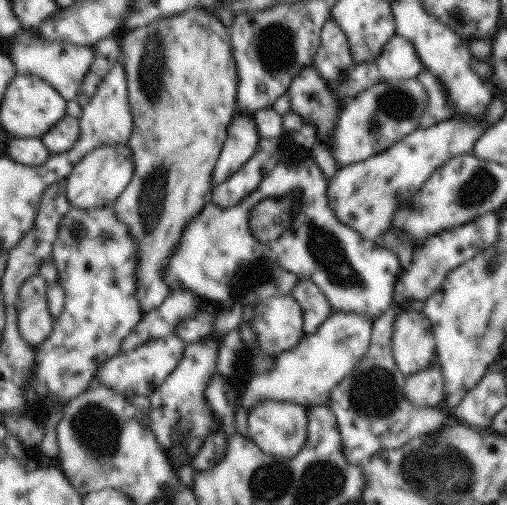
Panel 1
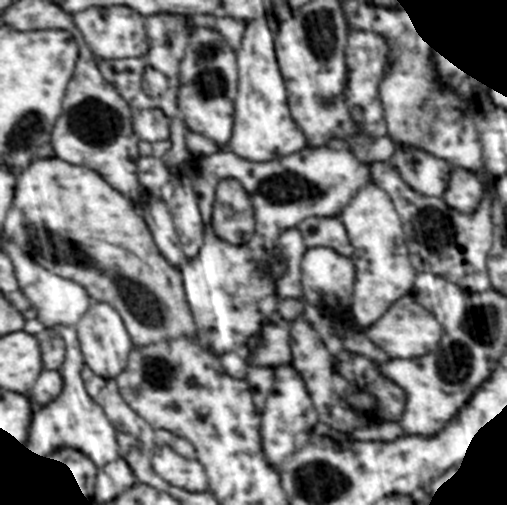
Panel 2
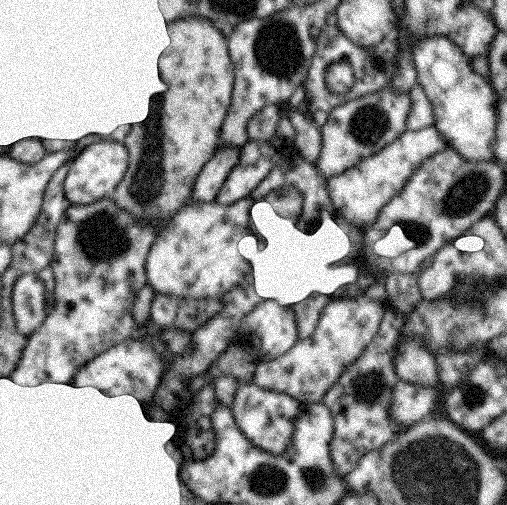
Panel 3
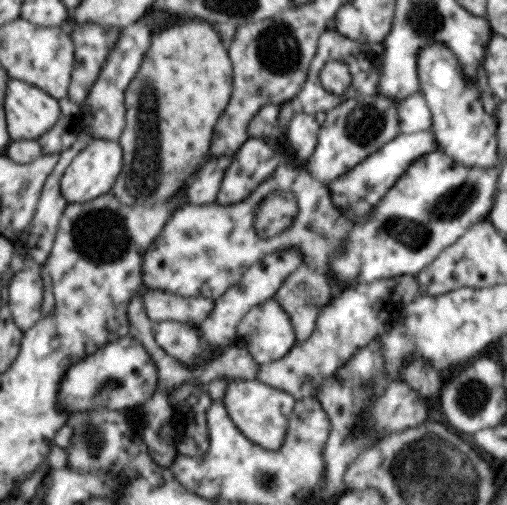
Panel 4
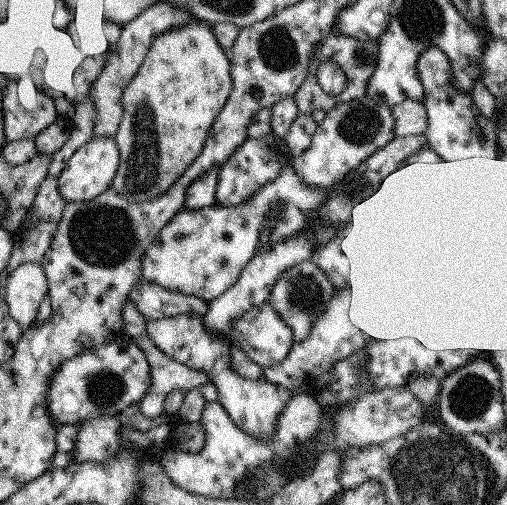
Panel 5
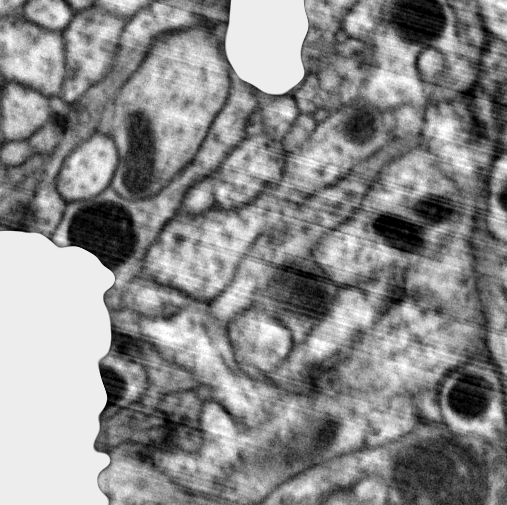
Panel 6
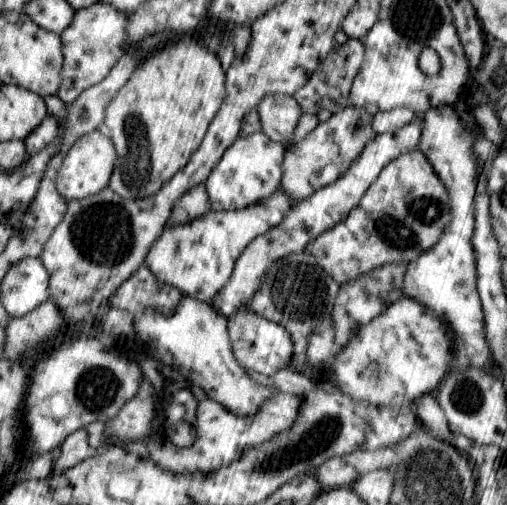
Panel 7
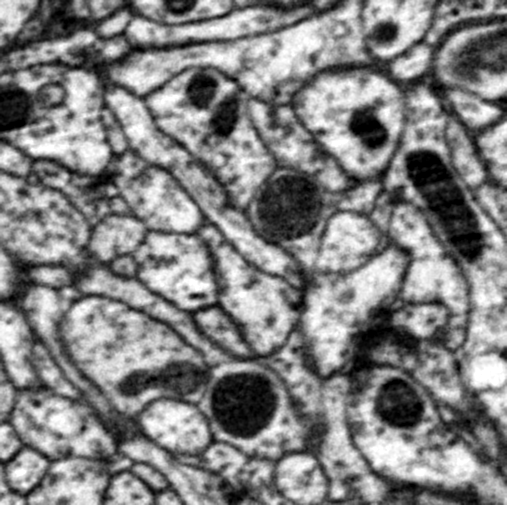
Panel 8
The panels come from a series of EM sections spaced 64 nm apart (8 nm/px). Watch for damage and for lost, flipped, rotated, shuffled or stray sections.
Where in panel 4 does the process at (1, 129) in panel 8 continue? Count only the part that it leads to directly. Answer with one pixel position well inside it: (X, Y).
(427, 12)

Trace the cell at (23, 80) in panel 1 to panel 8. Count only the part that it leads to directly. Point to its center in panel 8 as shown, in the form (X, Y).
(130, 500)

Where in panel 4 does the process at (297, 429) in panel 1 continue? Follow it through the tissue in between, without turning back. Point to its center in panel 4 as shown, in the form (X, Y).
(262, 413)

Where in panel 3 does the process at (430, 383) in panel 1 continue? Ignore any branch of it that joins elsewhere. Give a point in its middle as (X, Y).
(409, 403)

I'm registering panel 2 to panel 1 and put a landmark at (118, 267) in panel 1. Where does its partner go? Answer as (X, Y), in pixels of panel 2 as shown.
(192, 374)

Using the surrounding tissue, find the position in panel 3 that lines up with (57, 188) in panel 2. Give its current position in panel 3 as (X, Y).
(201, 53)

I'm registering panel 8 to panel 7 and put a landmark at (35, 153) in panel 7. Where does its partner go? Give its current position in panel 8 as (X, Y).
(168, 477)

